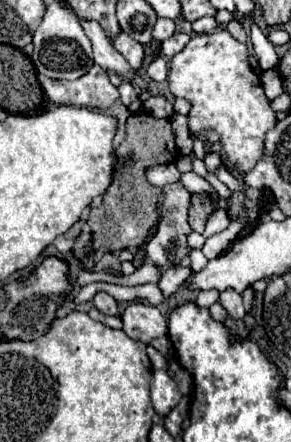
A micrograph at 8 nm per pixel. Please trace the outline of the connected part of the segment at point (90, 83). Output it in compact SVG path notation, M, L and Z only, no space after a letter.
M97 64L79 80L51 80L47 76L39 76L41 88L45 96L53 104L71 104L71 106L87 106L87 108L109 108L117 98L117 88L109 82L109 76Z

